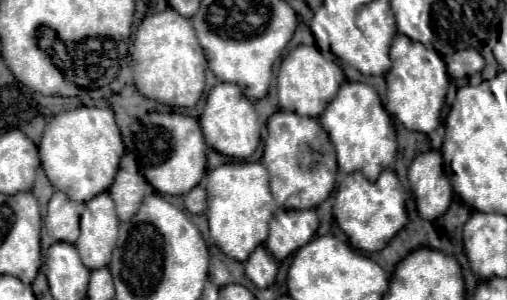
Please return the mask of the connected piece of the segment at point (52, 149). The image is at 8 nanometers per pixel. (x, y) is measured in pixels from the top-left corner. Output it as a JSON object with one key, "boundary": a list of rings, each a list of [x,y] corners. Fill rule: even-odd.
{"boundary":[[[80,106],[60,112],[48,122],[38,150],[42,168],[52,186],[76,202],[88,202],[88,198],[106,192],[112,184],[124,154],[124,142],[110,108]]]}

